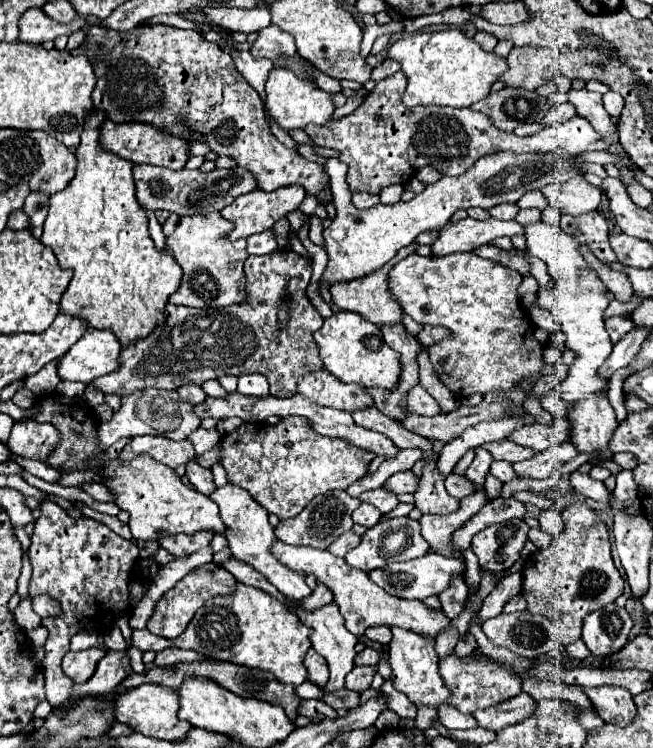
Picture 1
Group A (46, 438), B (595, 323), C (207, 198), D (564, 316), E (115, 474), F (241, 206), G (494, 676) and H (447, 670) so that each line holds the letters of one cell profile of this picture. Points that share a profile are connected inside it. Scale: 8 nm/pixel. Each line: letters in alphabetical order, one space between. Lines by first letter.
A
B D
C
E
F
G H

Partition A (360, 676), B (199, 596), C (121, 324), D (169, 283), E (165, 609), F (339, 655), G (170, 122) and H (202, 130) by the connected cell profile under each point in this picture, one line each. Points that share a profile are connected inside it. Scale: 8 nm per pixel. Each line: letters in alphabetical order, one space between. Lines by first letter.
A
B E
C D
F
G H

